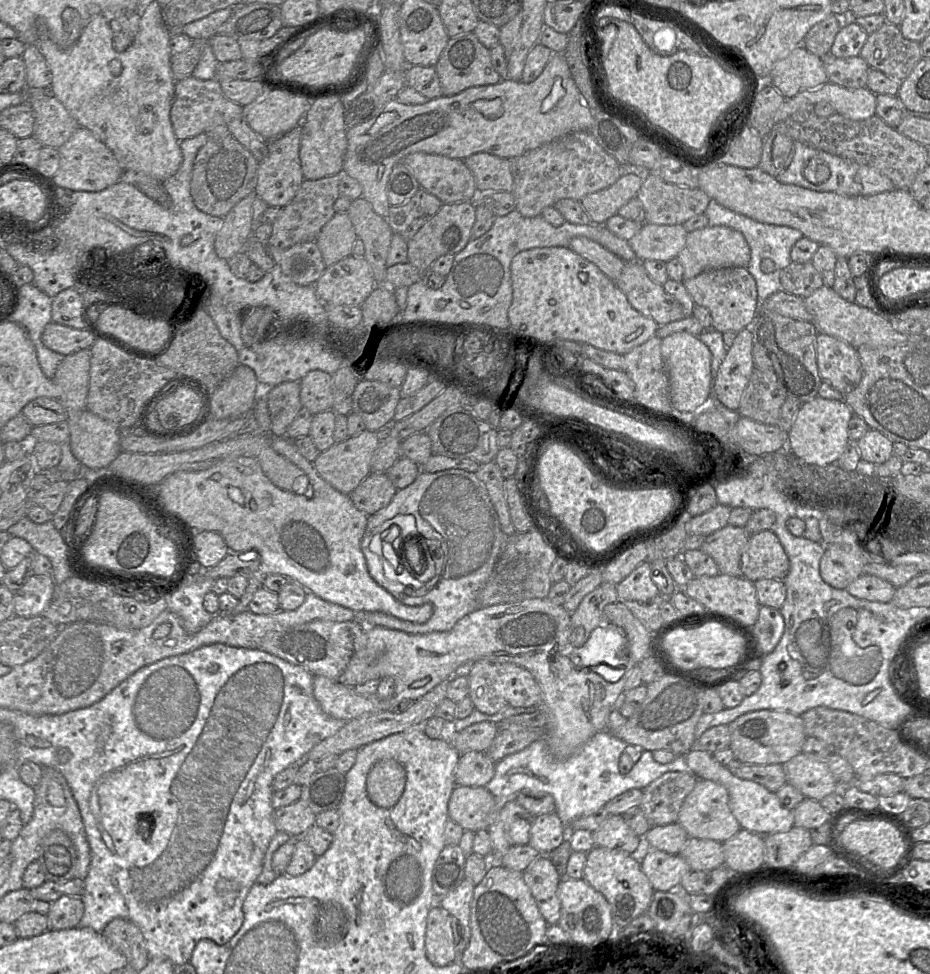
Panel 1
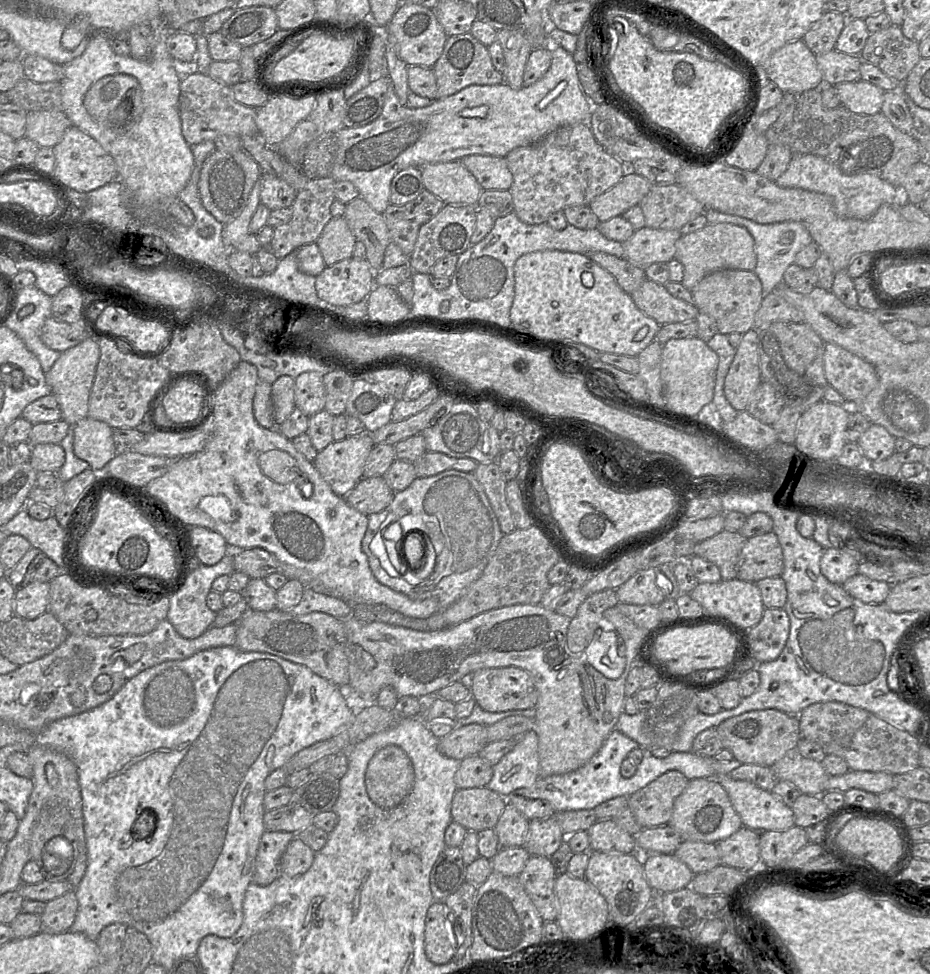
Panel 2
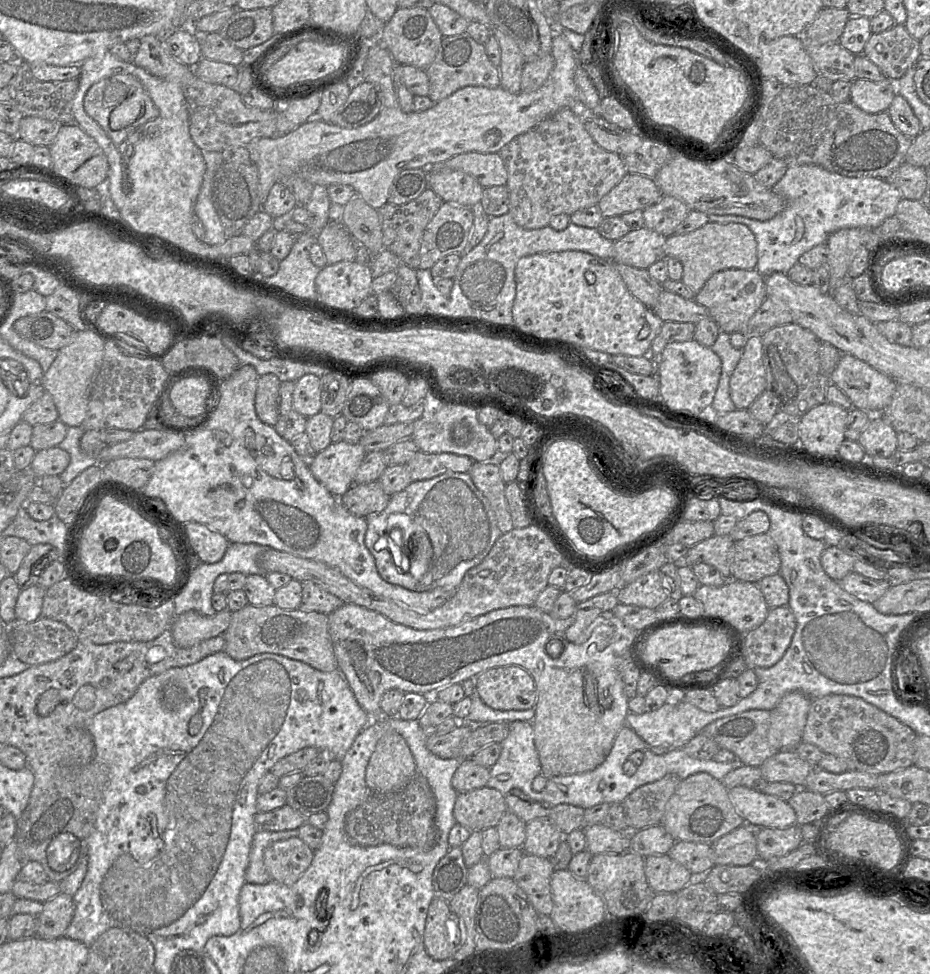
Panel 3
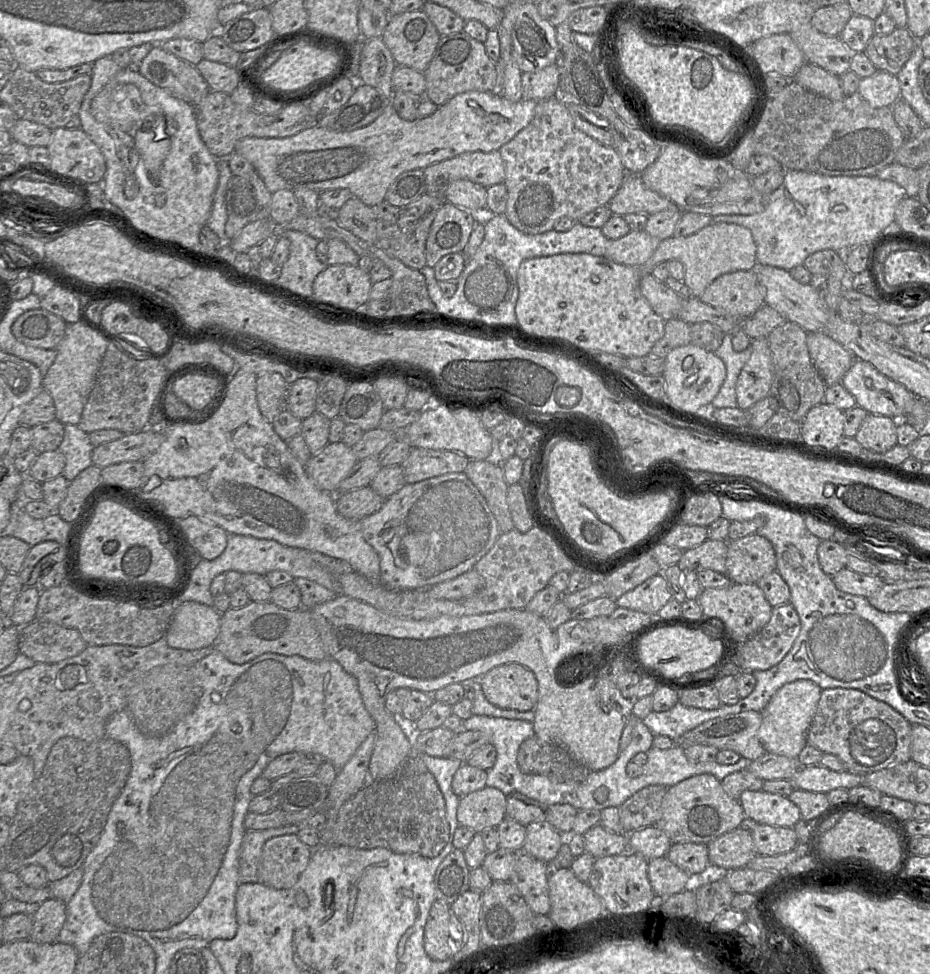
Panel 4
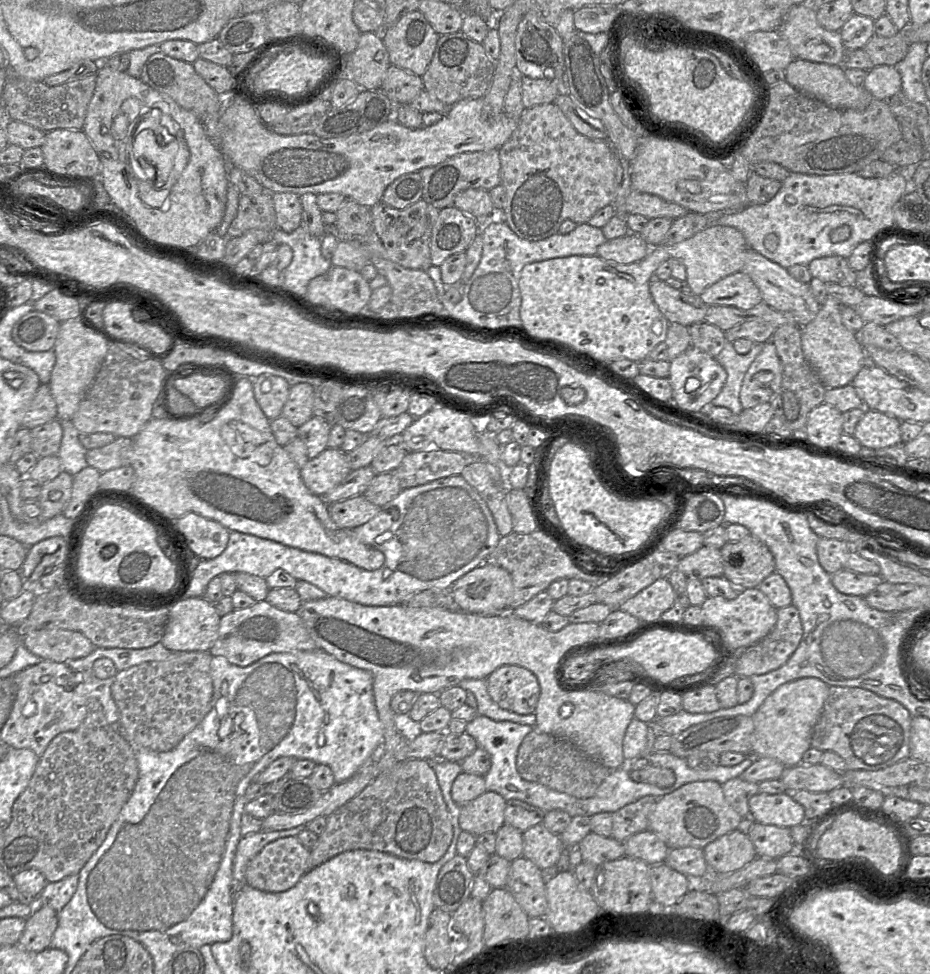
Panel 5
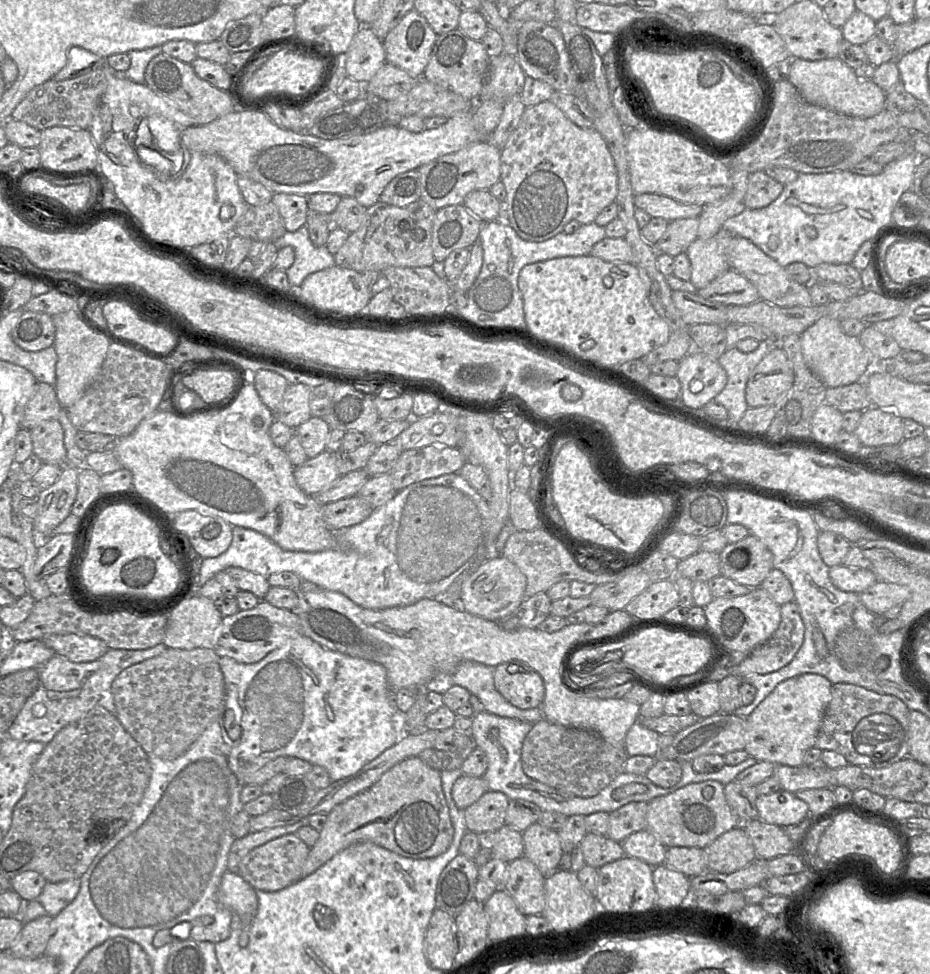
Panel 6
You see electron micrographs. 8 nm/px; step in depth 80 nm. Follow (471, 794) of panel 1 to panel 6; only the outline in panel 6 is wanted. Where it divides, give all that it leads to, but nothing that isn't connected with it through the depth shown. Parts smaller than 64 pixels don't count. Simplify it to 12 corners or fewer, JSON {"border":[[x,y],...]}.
{"border":[[487,790],[464,809],[467,830],[496,832],[510,799]]}

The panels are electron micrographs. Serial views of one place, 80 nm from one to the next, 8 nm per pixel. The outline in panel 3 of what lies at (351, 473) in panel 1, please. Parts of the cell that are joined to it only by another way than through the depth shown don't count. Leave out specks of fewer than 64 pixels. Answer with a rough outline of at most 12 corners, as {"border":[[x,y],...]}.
{"border":[[332,442],[309,467],[341,497],[366,454],[360,443]]}

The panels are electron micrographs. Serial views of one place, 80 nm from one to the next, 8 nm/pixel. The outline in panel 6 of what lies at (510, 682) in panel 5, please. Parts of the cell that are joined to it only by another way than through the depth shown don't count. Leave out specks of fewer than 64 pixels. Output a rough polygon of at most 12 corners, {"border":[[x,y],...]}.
{"border":[[519,660],[496,666],[494,684],[510,704],[540,708],[541,676]]}

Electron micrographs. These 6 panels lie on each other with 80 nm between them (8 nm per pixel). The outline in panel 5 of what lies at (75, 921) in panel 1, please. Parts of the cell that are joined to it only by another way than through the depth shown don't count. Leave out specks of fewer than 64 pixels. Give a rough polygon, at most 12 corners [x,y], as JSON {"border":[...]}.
{"border":[[36,905],[17,945],[32,952],[50,947],[58,912]]}

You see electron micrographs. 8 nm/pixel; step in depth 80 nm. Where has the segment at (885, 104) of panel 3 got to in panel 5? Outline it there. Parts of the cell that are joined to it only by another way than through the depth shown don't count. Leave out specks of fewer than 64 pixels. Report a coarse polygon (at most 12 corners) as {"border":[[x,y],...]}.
{"border":[[895,66],[868,71],[863,87],[875,100],[888,101],[901,91]]}

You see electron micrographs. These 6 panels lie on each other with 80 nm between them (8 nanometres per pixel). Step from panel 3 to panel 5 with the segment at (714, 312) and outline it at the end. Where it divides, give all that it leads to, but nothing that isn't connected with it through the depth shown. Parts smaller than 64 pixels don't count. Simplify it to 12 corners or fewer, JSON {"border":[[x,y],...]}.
{"border":[[738,271],[703,291],[707,306],[748,310],[762,302],[749,275]]}

